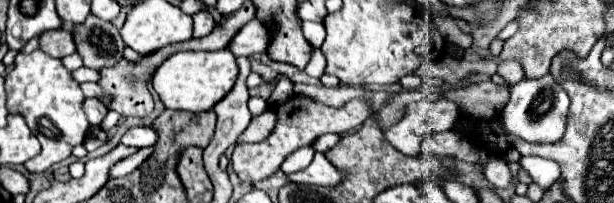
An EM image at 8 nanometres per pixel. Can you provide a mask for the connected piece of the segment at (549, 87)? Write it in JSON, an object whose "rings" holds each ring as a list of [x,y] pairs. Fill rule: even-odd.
{"rings":[[[550,74],[538,80],[522,80],[510,88],[510,100],[500,112],[500,120],[504,124],[504,132],[522,138],[526,142],[550,144],[558,142],[566,132],[566,116],[568,116],[568,94],[554,82]]]}

